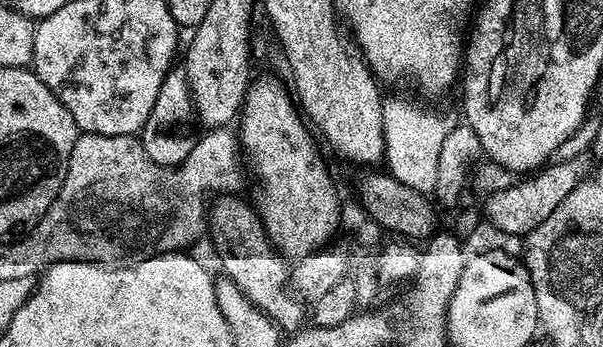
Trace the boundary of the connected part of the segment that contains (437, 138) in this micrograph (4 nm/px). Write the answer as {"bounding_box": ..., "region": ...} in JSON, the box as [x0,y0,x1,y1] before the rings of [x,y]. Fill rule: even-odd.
{"bounding_box":[383,98,453,192],"region":[[[387,98],[383,103],[383,131],[385,132],[386,169],[401,184],[424,192],[434,191],[437,180],[437,158],[441,144],[453,127],[452,120],[435,110],[422,110],[415,102],[403,98]]]}

